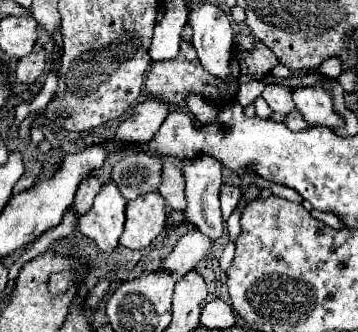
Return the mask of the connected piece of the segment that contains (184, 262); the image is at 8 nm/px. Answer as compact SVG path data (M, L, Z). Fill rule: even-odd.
M195 229L179 239L169 257L163 259L161 269L171 271L175 275L185 275L193 271L211 253L213 253L213 239L205 237L201 231Z

